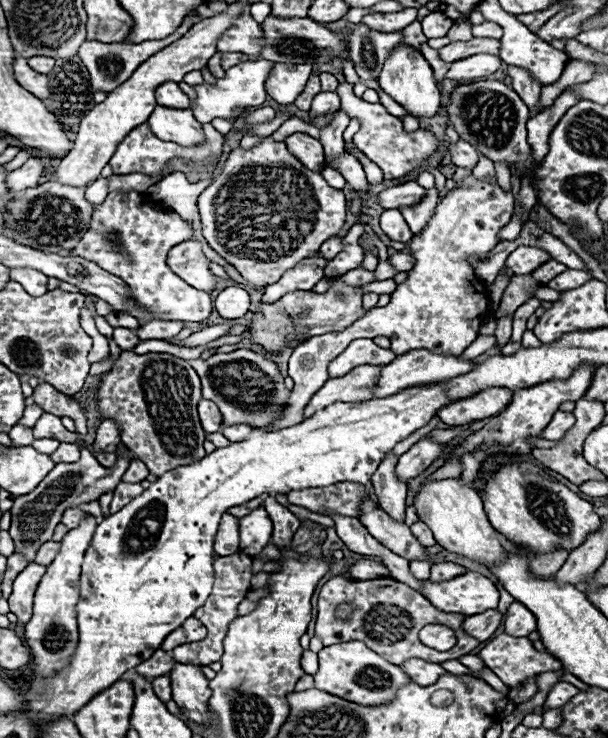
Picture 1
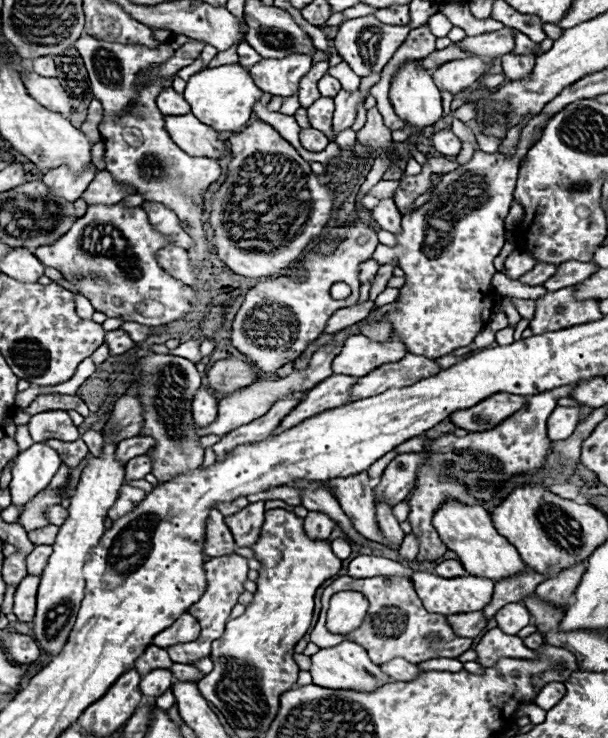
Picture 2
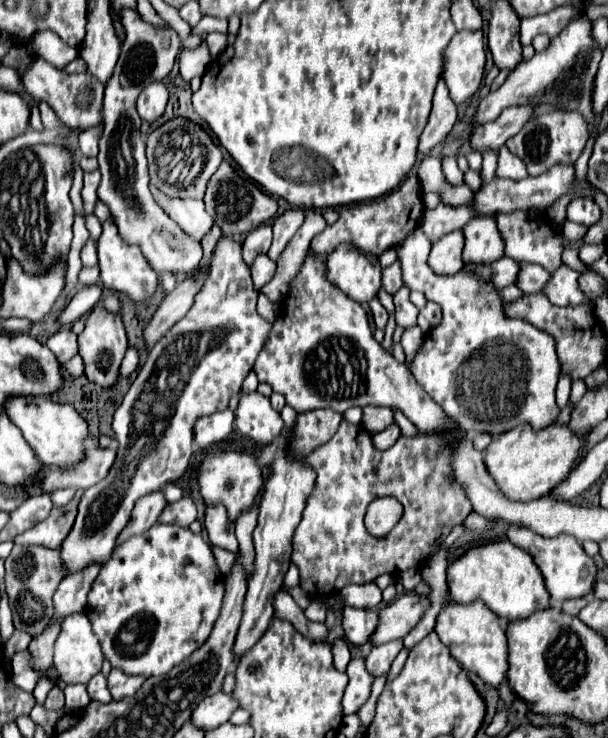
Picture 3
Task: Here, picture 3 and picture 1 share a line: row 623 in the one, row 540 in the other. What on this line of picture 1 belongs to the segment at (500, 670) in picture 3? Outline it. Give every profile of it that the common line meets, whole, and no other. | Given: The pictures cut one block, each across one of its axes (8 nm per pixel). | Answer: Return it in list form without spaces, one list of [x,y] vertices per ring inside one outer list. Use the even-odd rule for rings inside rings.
[[[460,478],[422,482],[414,498],[414,508],[420,520],[434,532],[436,542],[448,552],[462,554],[480,564],[500,562],[500,558],[504,558],[504,546],[496,538],[496,530],[488,522],[482,496],[474,488],[466,486]]]

